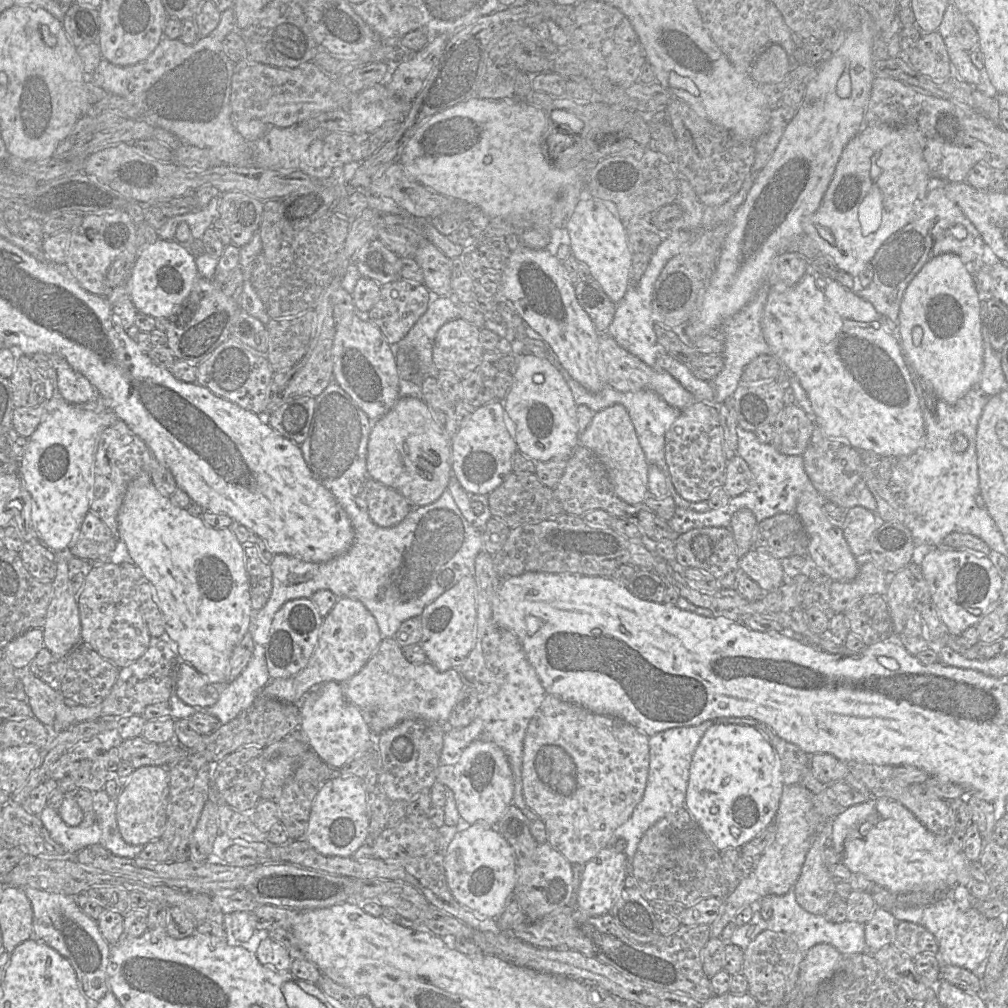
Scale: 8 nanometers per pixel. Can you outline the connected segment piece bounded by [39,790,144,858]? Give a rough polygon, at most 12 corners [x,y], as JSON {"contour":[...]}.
{"contour":[[93,794],[93,811],[68,826],[48,806],[39,818],[52,839],[71,854],[100,845],[136,858],[144,847],[124,841],[116,800]]}

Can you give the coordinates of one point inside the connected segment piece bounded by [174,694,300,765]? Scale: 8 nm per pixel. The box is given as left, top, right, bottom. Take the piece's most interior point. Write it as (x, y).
(267, 720)

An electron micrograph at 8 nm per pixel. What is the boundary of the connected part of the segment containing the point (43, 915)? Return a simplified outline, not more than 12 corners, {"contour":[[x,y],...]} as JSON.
{"contour":[[23,888],[31,939],[66,958],[86,998],[109,990],[111,946],[74,897]]}

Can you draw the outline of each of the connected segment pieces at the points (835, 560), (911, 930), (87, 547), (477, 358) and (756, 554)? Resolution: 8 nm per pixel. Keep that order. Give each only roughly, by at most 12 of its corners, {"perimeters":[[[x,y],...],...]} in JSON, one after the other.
{"perimeters":[[[804,492],[795,514],[809,538],[807,557],[833,582],[853,580],[862,559],[824,499]],[[898,922],[891,944],[914,959],[937,955],[932,933],[911,922]],[[91,510],[85,515],[72,556],[109,557],[116,538]],[[462,318],[435,336],[435,369],[461,380],[485,352],[480,329]],[[758,549],[740,570],[765,592],[786,580],[781,560]]]}

